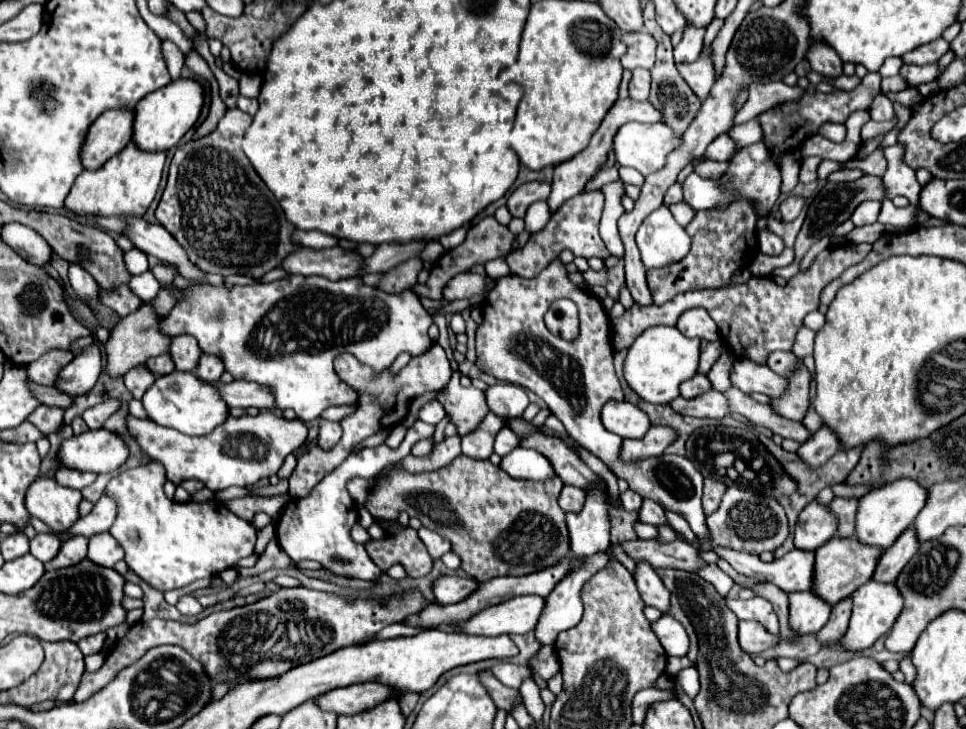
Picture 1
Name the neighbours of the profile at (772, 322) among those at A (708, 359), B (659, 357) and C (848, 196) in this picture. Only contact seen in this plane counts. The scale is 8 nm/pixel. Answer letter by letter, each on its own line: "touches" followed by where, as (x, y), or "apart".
A: touches (723, 344)
B: touches (647, 328)
C: touches (793, 276)

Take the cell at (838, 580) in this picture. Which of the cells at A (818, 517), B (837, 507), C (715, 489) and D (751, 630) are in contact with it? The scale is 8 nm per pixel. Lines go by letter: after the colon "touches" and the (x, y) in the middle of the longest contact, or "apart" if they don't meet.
A: touches (825, 542)
B: touches (844, 537)
C: apart
D: apart

